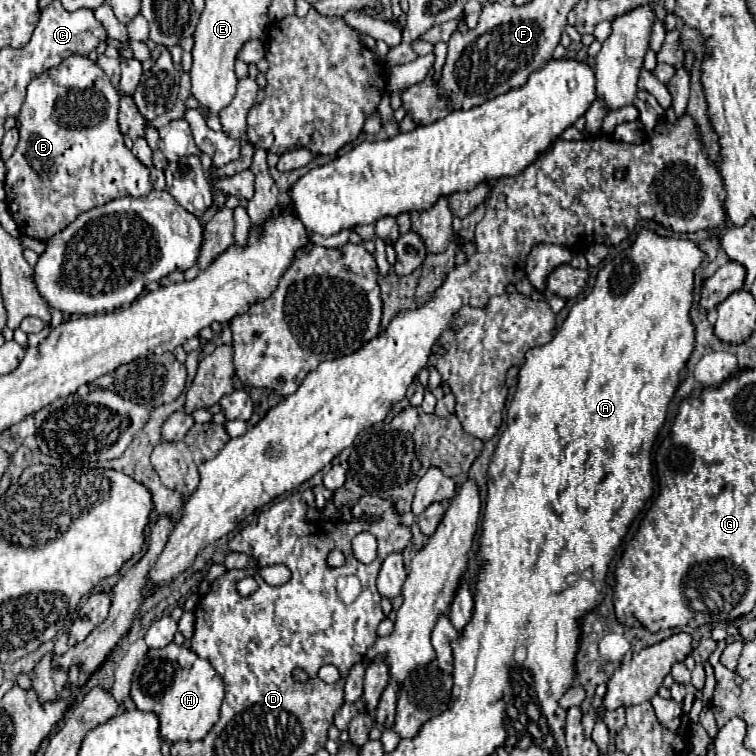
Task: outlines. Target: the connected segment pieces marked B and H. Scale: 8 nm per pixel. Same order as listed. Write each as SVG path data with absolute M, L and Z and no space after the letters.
M70 56L28 84L28 96L18 114L20 142L8 158L8 184L4 182L8 210L22 234L46 242L96 206L122 196L140 198L150 194L150 170L124 146L118 128L118 100L120 94L110 78L86 56Z
M168 644L160 650L150 650L138 664L132 680L132 700L138 710L154 712L160 720L160 736L166 744L180 740L202 740L218 722L220 704L224 700L224 682L210 662L196 656L190 648Z

